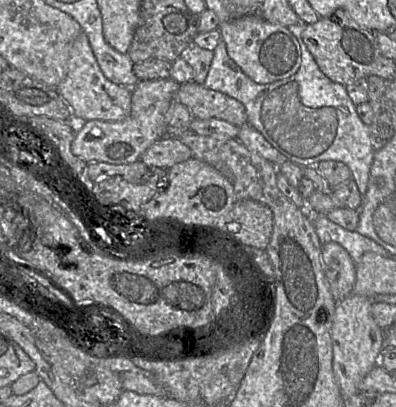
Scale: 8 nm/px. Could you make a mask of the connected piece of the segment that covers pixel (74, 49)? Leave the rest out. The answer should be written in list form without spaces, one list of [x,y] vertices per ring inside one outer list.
[[[81,32],[72,43],[67,73],[56,87],[56,91],[68,103],[72,114],[86,121],[121,121],[131,111],[132,88],[115,84],[105,77],[84,32]]]

